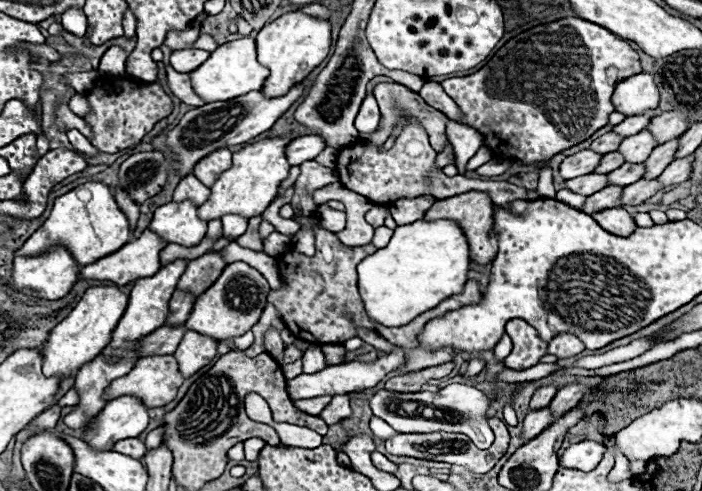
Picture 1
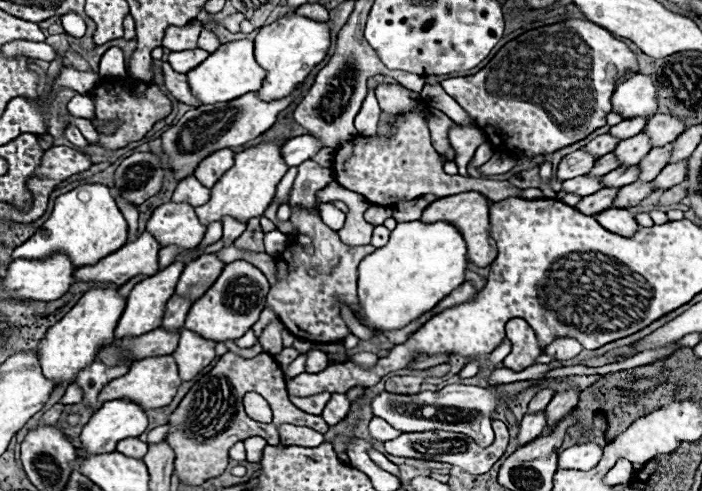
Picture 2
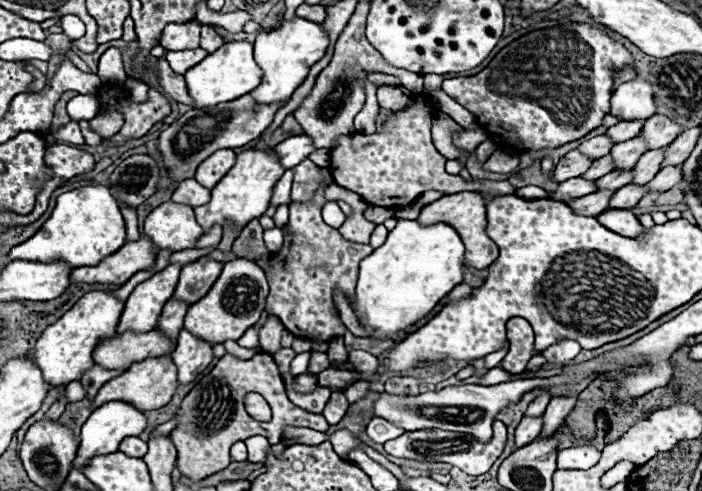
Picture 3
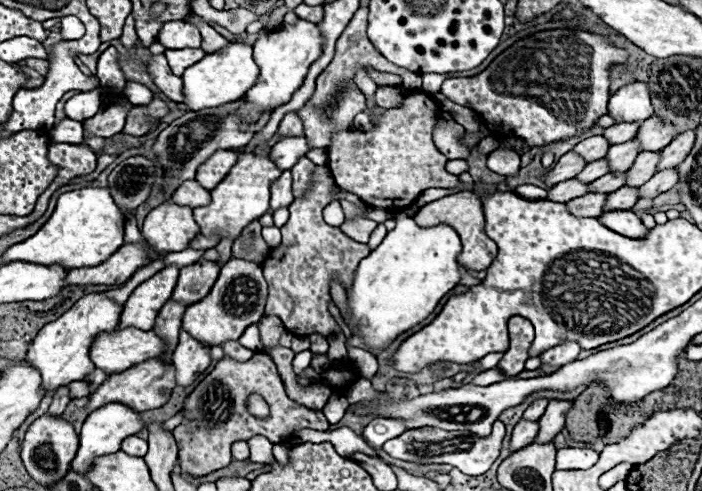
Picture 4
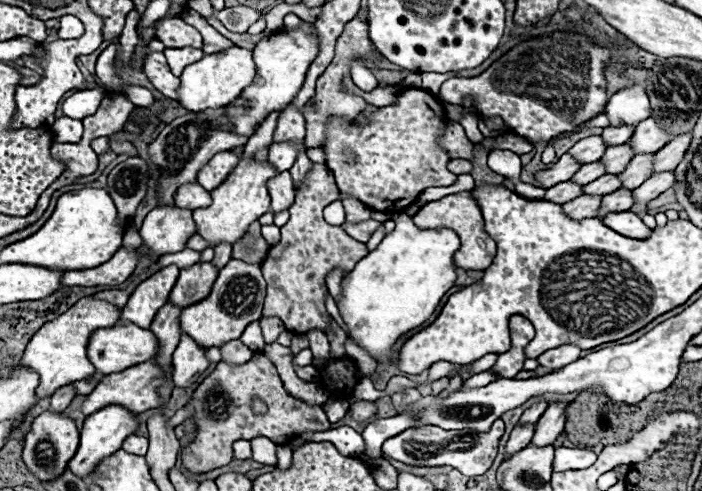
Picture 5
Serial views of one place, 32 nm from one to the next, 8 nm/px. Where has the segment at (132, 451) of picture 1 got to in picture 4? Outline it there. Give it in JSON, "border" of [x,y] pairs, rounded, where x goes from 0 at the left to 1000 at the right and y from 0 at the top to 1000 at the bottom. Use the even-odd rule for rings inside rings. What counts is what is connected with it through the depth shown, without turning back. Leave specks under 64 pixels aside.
{"border":[[[185,888],[174,900],[174,916],[185,929],[205,929],[208,916],[211,916],[211,900],[197,892],[197,888]]]}

